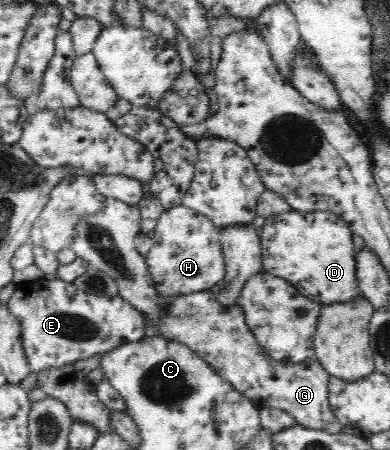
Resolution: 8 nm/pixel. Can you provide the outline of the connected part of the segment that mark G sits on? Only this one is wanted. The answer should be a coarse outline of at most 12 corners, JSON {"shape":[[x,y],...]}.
{"shape":[[106,197],[77,257],[115,279],[147,336],[186,344],[258,409],[339,433],[316,357],[273,361],[216,290],[159,295],[138,205]]}

